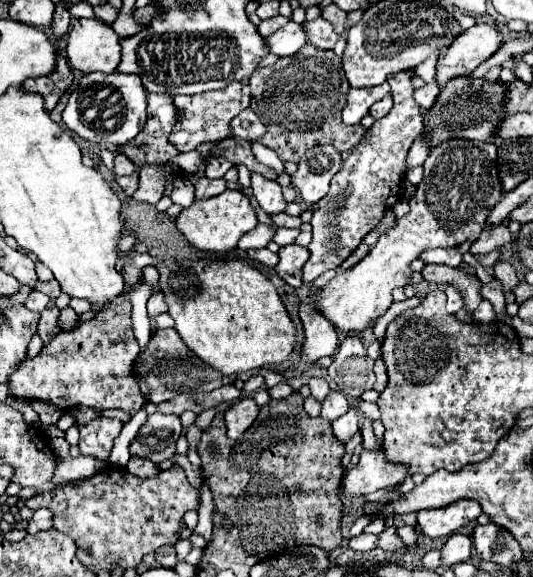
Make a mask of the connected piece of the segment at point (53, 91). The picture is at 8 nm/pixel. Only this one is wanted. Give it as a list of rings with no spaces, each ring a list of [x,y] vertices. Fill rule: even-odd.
[[[59,55],[57,63],[55,63],[55,71],[51,75],[37,77],[37,79],[27,79],[23,83],[23,89],[43,95],[45,107],[47,107],[47,111],[51,111],[51,109],[55,109],[55,105],[59,103],[61,95],[67,91],[71,81],[73,81],[73,73],[71,73],[67,61]]]

